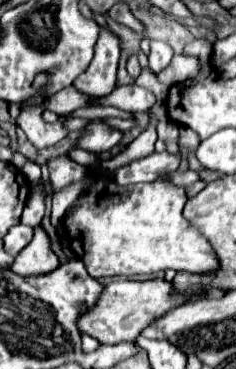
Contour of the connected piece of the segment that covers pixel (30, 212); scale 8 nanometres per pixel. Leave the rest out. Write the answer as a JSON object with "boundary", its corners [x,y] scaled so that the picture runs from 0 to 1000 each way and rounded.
{"boundary":[[[178,485],[165,488],[157,504],[144,509],[119,550],[110,553],[93,583],[89,604],[148,615],[169,607],[186,588],[195,558],[191,558],[191,507]]]}

